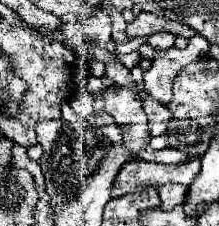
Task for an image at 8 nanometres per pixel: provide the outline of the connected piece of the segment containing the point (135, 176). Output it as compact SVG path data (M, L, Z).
M193 158L181 166L173 164L151 164L151 162L125 162L119 174L115 176L111 198L119 198L125 194L135 192L135 184L139 186L163 186L169 182L179 182L189 186L201 168L201 160Z

